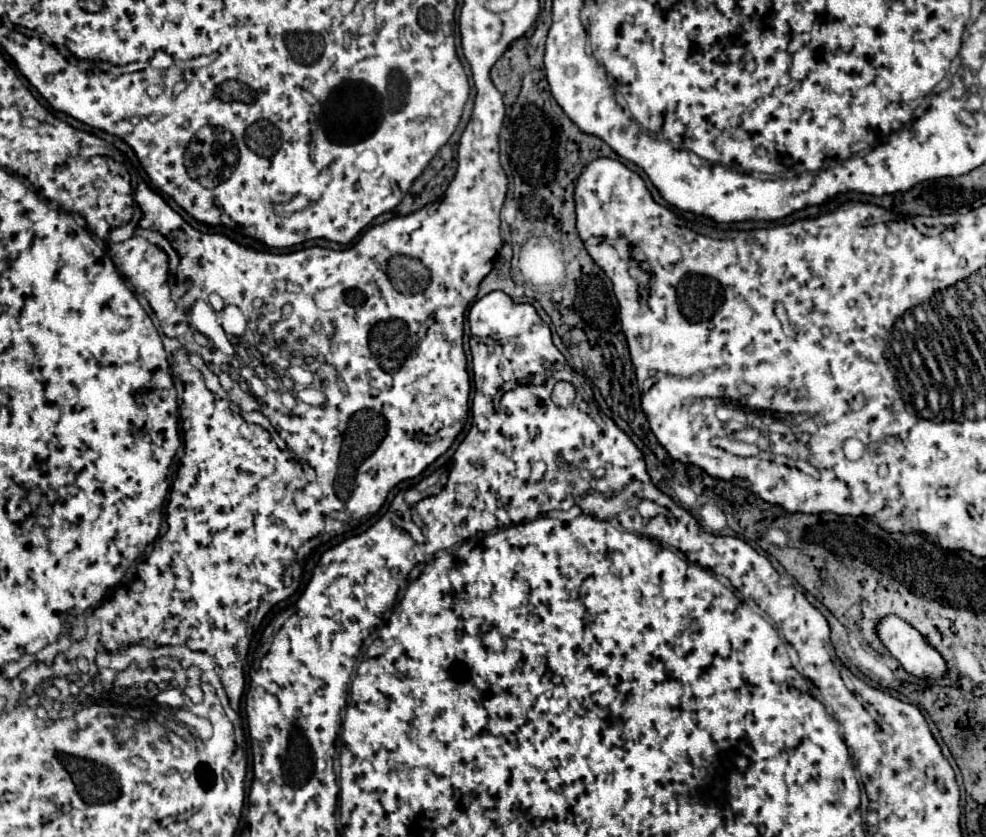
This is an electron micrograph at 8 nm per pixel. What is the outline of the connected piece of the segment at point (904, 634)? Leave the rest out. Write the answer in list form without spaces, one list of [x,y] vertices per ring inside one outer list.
[[[887,615],[877,623],[879,639],[885,643],[889,653],[899,659],[903,669],[917,677],[941,677],[945,673],[945,661],[941,655],[927,645],[919,631],[897,615]]]

